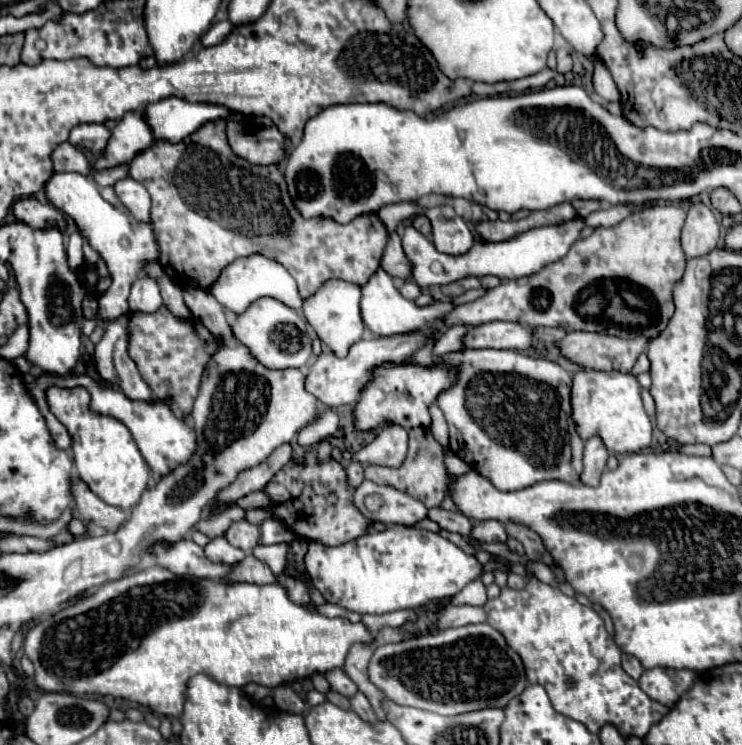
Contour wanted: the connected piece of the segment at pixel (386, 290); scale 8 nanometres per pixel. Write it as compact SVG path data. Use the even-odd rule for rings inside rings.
M378 269L368 283L362 287L362 301L360 301L360 309L362 309L362 321L366 325L368 331L372 331L378 337L392 337L392 335L404 335L404 333L416 333L420 329L426 327L434 327L434 323L446 315L454 305L452 303L440 303L434 301L430 305L416 305L414 301L408 301L400 295L400 291L394 287L392 277Z

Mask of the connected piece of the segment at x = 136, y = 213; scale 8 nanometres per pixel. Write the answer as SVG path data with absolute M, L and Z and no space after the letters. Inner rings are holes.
M126 177L114 185L114 191L136 221L150 221L150 195L142 183Z

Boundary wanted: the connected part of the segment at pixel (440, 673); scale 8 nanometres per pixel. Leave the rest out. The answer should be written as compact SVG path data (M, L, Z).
M488 623L464 625L432 635L418 635L400 643L380 645L370 659L368 675L390 701L440 715L502 709L526 687L520 657Z

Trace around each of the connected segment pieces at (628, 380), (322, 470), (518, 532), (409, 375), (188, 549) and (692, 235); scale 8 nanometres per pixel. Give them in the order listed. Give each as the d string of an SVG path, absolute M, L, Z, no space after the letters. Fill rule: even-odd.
M580 369L572 377L572 419L576 421L576 433L586 441L600 437L610 453L636 453L650 447L652 423L644 411L640 399L640 383L634 375L618 371L594 371Z
M306 453L302 465L290 461L278 471L266 485L266 491L272 501L268 509L302 539L320 541L324 545L342 545L364 535L370 525L370 521L352 505L354 489L348 487L346 471L334 459L320 463L314 453Z
M506 521L506 523L504 523L504 529L506 529L506 533L508 533L510 537L518 539L518 541L524 545L526 555L528 555L532 561L540 559L542 553L546 551L544 545L542 545L542 539L540 539L532 529L528 529L526 525L520 525L520 523L514 523L514 521Z
M408 361L404 365L384 365L380 373L376 373L376 381L360 393L360 401L354 407L354 427L358 431L378 431L384 423L396 423L404 429L430 427L430 405L436 403L436 397L450 389L456 383L456 369L448 363L430 363L418 365Z
M182 539L174 545L154 545L152 555L156 563L172 569L176 575L192 575L192 577L208 577L208 579L226 579L232 571L232 565L212 563L204 557L204 549L194 541Z
M694 203L682 229L682 249L688 259L704 257L716 249L720 237L720 223L704 203Z

